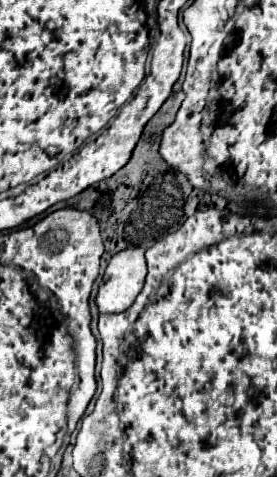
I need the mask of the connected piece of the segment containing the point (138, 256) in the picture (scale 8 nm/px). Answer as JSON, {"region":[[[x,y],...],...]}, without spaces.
{"region":[[[127,248],[109,260],[97,292],[97,308],[101,314],[123,312],[135,302],[147,274],[143,254],[143,248]]]}

